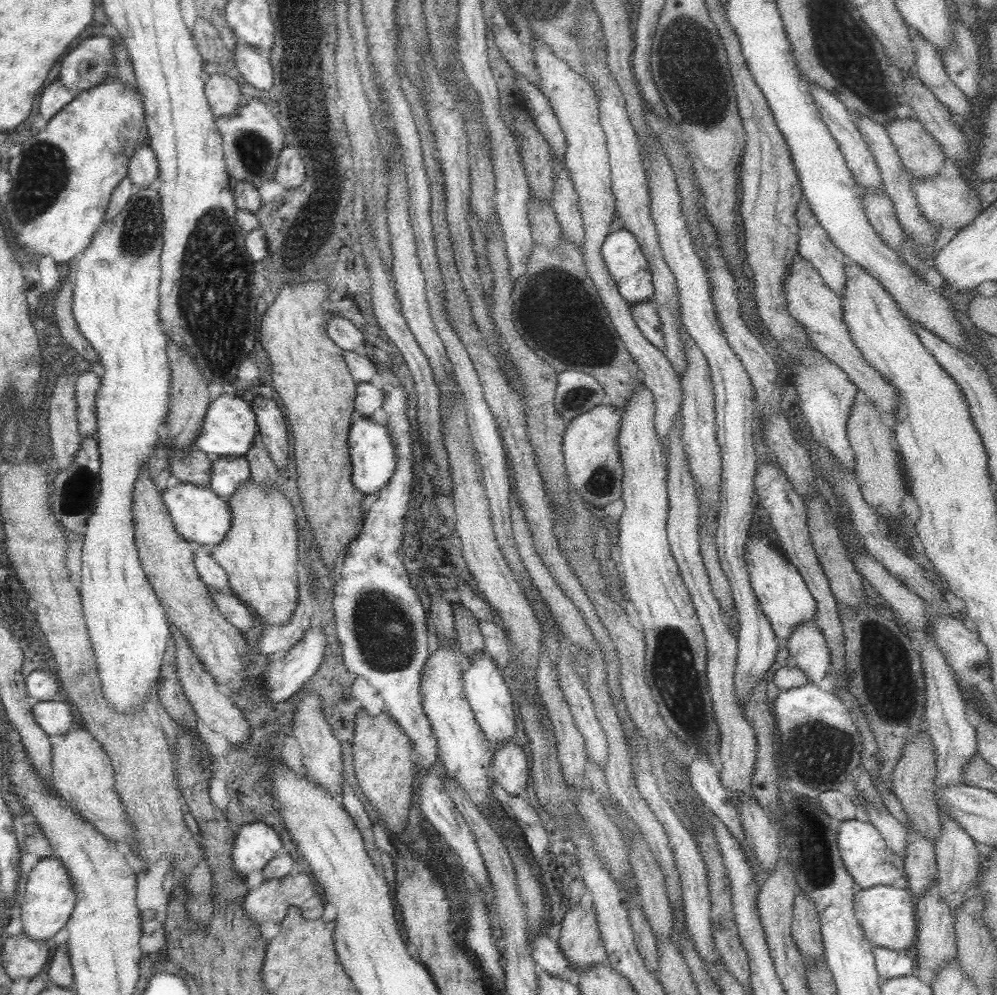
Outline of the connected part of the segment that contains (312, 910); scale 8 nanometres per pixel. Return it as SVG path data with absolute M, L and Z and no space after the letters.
M296 872L283 878L271 878L263 880L257 888L249 890L242 901L242 910L251 922L261 925L266 921L281 922L289 906L296 906L300 909L301 916L305 920L317 920L323 910L325 902L318 886L309 874Z

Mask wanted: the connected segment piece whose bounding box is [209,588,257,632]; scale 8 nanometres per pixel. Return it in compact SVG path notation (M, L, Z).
M209 588L213 604L221 613L221 616L231 623L235 628L241 632L253 626L253 619L257 619L249 609L244 607L244 604L231 592L224 593L215 591L211 592Z

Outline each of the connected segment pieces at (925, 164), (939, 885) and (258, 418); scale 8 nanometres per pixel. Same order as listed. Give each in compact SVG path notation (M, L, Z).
M893 119L886 133L895 147L901 164L916 179L928 179L939 172L945 158L922 124L915 119Z
M938 808L937 816L939 816L939 822L941 822L941 831L933 840L934 859L936 860L935 887L937 893L941 896L941 901L947 905L953 916L956 908L961 907L961 903L965 901L965 898L963 898L965 893L974 884L975 877L978 876L981 848L971 837L963 833L959 825L953 819L949 819L940 808Z
M255 396L249 404L255 416L257 434L269 451L269 456L278 468L278 472L281 473L281 468L286 463L287 452L289 452L287 423L283 420L277 404L273 404L271 400Z

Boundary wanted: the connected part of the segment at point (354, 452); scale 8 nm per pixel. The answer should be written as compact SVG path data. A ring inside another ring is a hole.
M357 418L348 429L346 445L351 467L351 484L365 496L376 494L387 484L396 463L396 452L388 428L375 424L371 418Z

